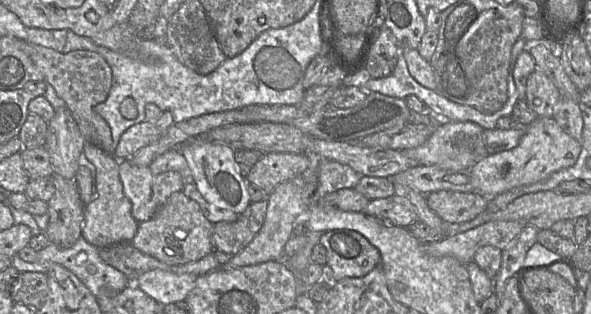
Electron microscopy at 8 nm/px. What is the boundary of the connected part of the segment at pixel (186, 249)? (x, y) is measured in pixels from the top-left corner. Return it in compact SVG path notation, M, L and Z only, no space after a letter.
M175 192L157 209L149 220L138 223L136 234L130 243L142 253L161 262L178 265L199 260L213 251L212 230L213 224L203 215L198 203L183 192Z

